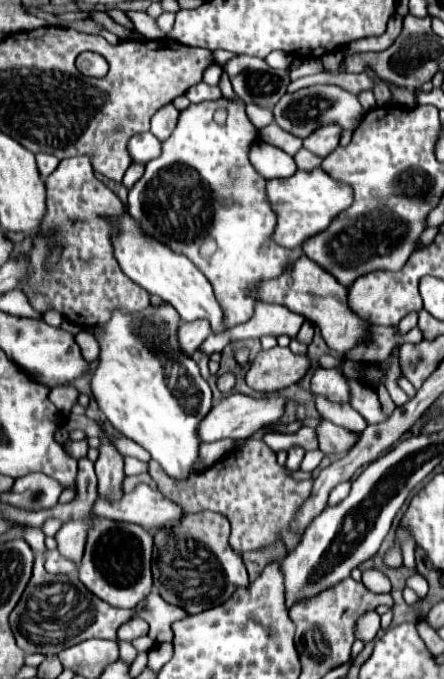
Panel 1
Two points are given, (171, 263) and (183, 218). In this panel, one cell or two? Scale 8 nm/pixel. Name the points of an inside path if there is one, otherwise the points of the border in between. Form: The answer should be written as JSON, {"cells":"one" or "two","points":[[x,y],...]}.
{"cells":"two","points":[[128,214],[134,221],[138,222],[140,229],[148,237],[163,243],[177,254],[186,255],[210,280],[215,296]]}

